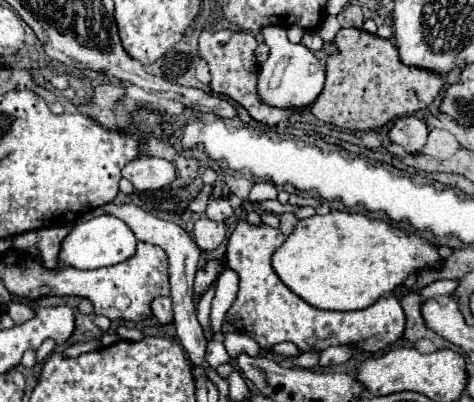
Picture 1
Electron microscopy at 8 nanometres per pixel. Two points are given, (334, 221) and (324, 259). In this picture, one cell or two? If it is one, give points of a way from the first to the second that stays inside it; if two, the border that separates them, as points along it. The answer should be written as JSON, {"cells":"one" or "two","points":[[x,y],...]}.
{"cells":"one","points":[[333,241]]}

